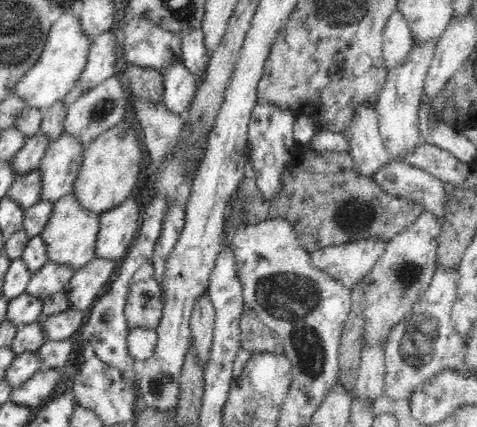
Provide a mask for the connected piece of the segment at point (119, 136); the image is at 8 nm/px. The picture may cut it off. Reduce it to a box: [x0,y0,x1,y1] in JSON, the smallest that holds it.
[72,121,143,214]

